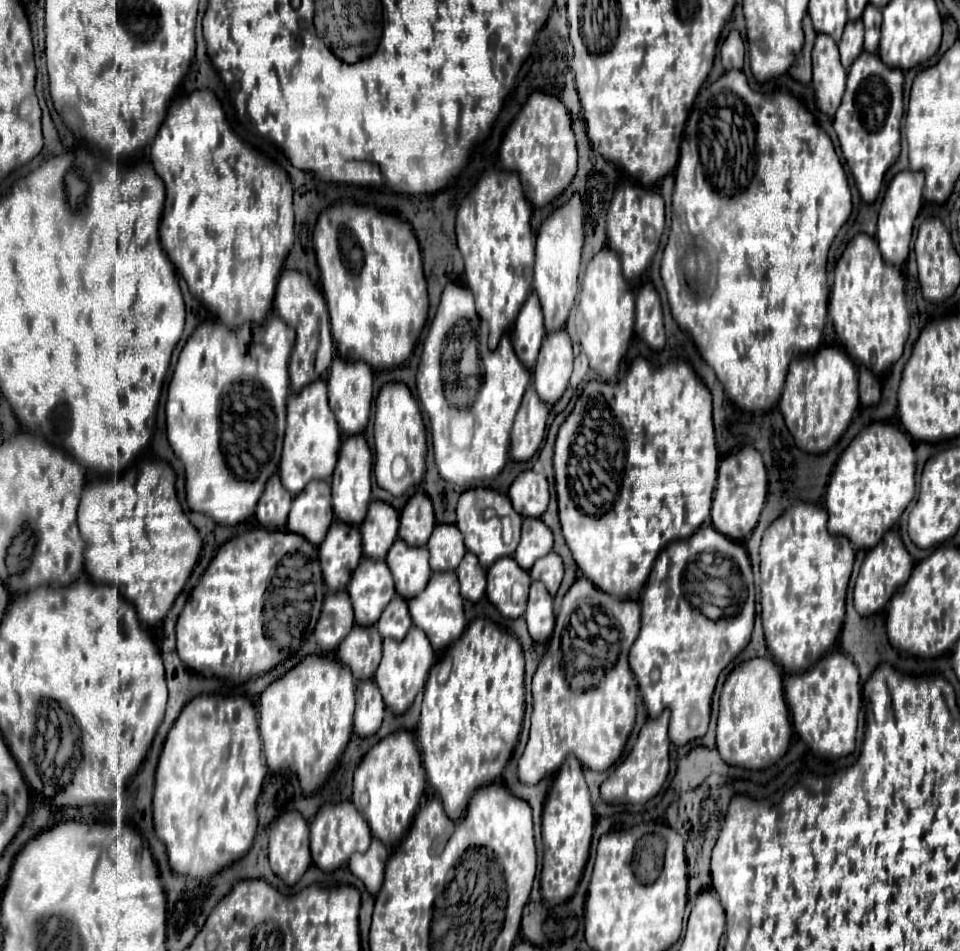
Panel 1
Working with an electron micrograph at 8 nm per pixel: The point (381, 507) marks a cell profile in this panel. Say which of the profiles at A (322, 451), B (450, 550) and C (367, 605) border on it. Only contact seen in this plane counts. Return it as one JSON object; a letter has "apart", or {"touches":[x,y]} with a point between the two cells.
{"A":"apart","B":"apart","C":{"touches":[374,558]}}

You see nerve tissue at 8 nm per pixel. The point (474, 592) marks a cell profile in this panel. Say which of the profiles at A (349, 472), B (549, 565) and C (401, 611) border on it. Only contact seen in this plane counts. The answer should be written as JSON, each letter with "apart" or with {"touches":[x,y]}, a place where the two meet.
{"A":"apart","B":"apart","C":"apart"}

